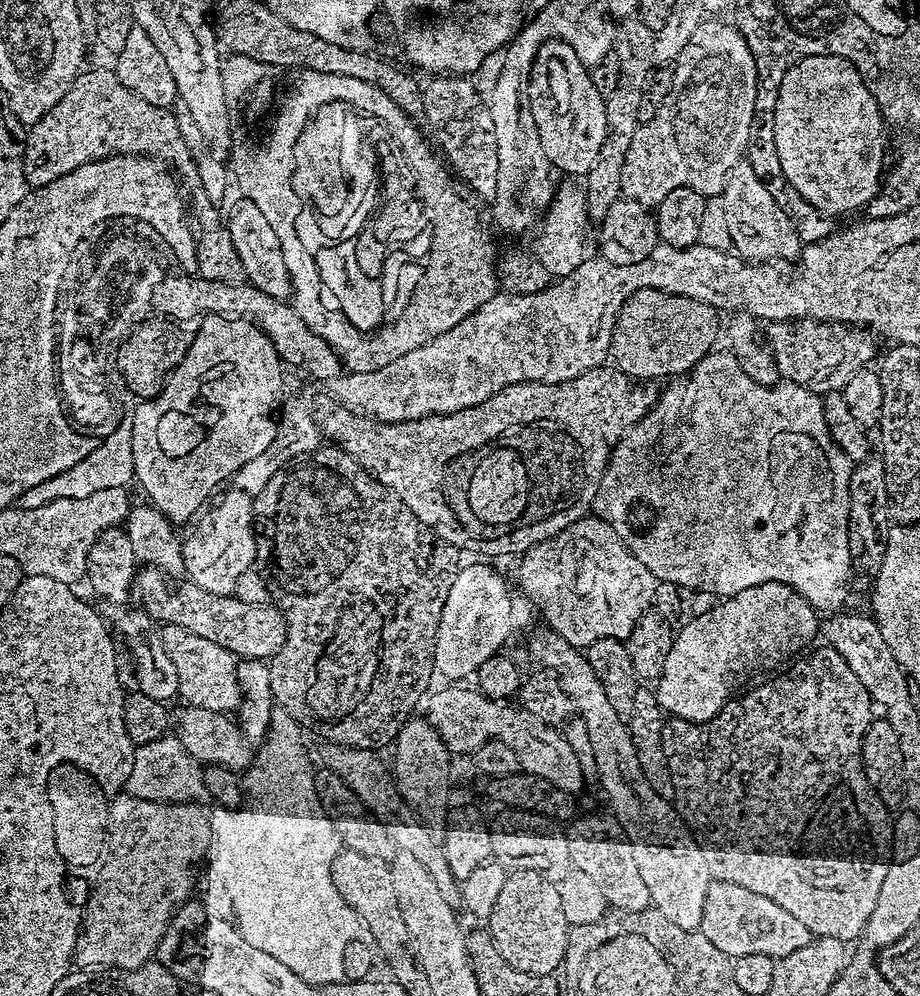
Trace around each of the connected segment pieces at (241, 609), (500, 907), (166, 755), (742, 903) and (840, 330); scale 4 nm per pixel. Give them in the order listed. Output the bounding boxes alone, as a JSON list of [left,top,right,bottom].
[[136,564,285,660],[486,868,570,977],[126,734,205,802],[698,880,814,958],[766,320,877,394]]

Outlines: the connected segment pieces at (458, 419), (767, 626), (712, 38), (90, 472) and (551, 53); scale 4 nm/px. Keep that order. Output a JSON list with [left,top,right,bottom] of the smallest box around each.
[[318,366,658,494],[655,578,818,722],[621,19,756,210],[14,418,134,510],[526,40,606,176]]

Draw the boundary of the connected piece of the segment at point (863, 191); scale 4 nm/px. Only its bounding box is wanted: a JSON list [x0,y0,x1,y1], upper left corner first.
[770,54,886,216]

